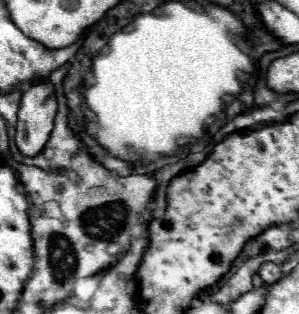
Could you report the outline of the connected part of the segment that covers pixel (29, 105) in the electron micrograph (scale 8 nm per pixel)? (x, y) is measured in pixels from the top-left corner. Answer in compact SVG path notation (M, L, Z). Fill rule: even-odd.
M36 83L24 89L18 125L16 147L24 157L36 157L46 147L56 115L56 97L50 83Z

